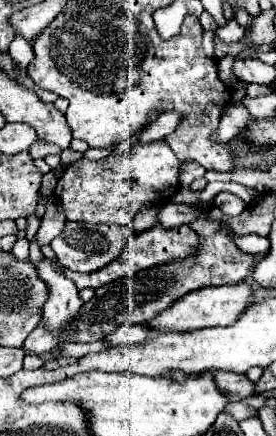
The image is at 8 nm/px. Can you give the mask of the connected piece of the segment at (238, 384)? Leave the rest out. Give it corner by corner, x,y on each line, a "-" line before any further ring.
209,370
215,380
215,386
223,392
229,402
239,402
253,394
253,382
247,380
245,374
235,374
227,370

